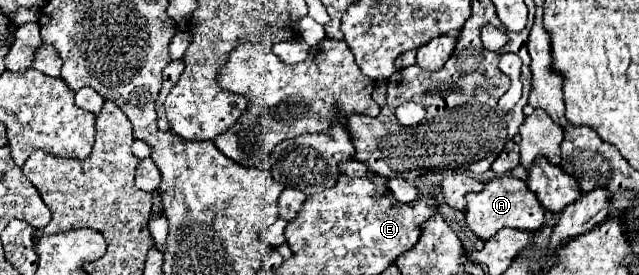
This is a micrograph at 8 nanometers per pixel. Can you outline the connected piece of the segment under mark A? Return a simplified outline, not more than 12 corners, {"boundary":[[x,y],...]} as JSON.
{"boundary":[[502,176],[466,194],[480,240],[504,226],[530,232],[544,210],[524,180]]}

